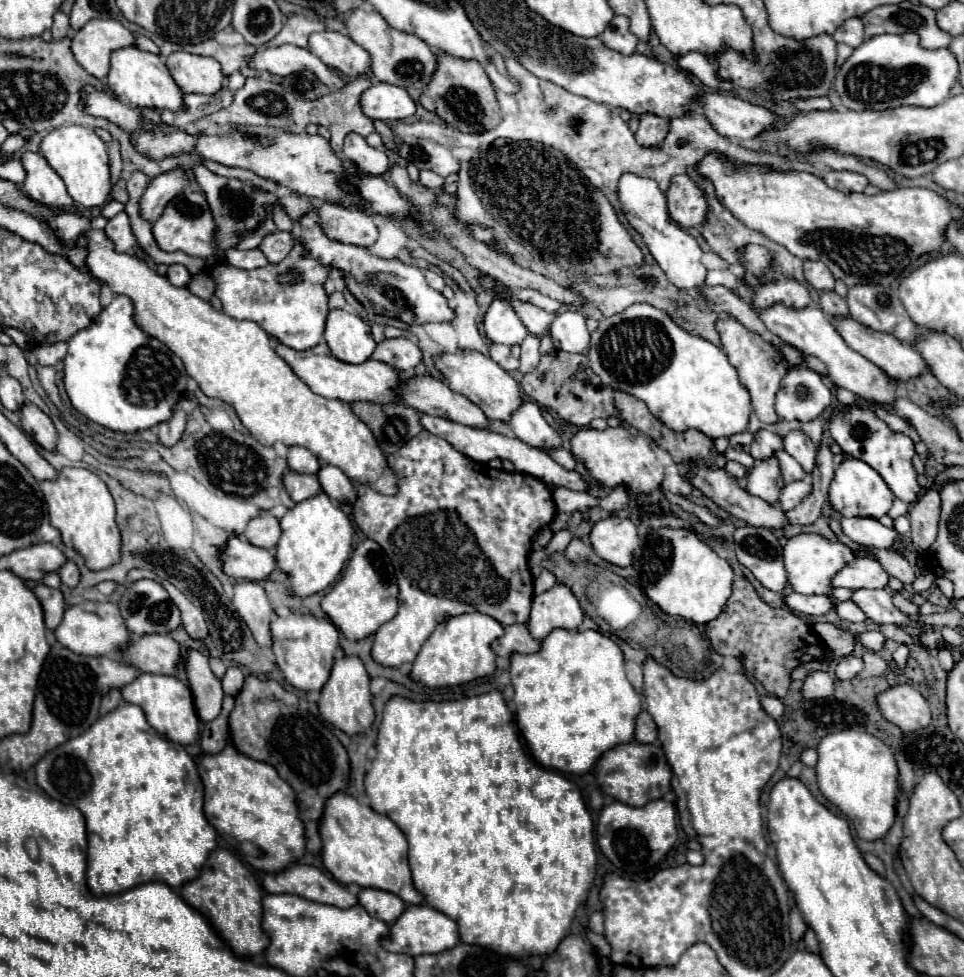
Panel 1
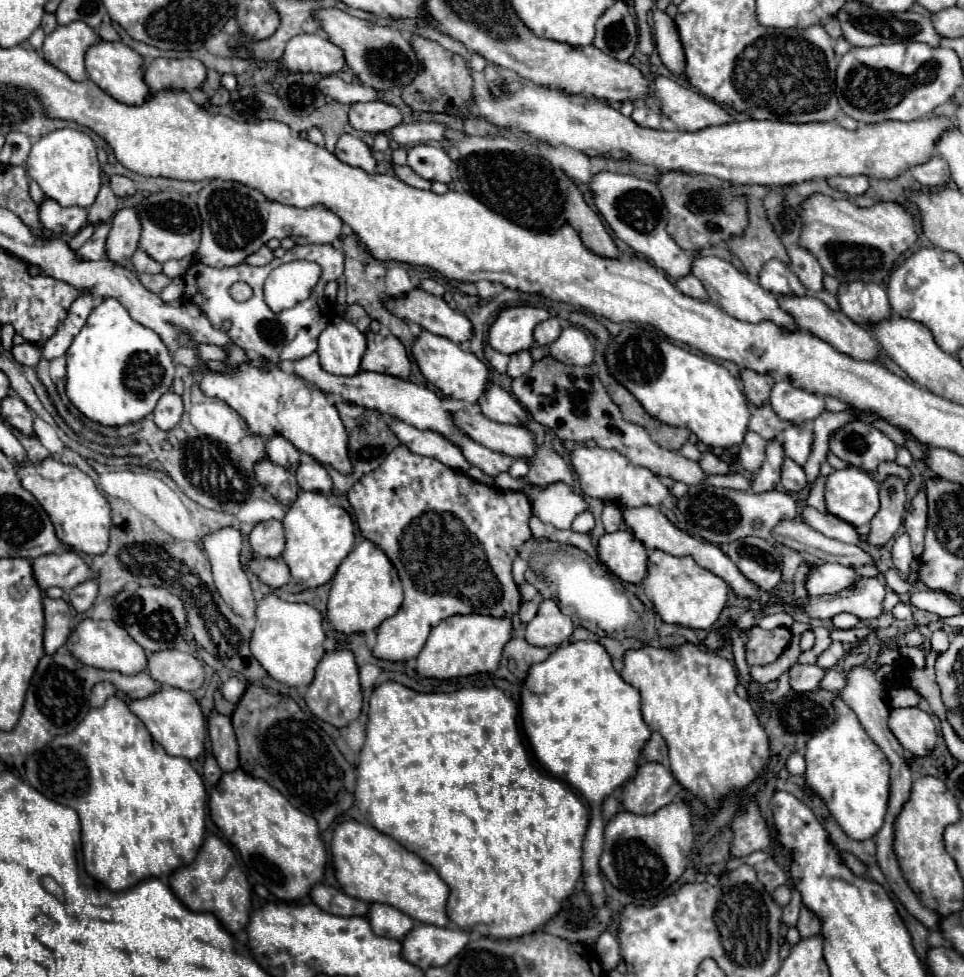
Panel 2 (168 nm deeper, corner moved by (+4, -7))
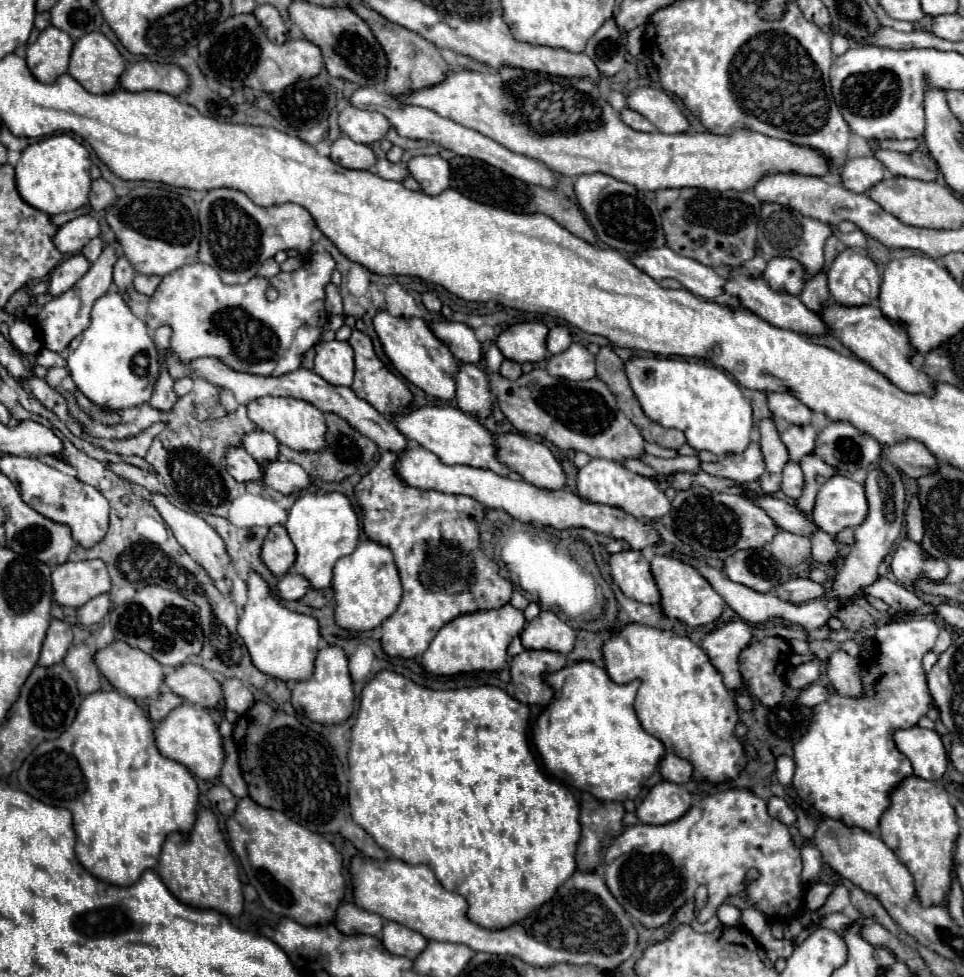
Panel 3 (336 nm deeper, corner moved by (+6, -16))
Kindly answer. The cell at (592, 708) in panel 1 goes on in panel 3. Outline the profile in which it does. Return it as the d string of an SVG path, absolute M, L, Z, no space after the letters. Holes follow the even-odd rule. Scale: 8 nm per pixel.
M576 662L572 666L562 668L560 672L548 674L546 680L554 688L554 698L552 704L542 710L534 726L534 744L542 756L544 766L560 782L580 790L588 790L598 800L636 800L644 782L658 770L660 760L666 756L664 744L640 726L638 716L634 712L634 696L638 684L616 684L610 680L604 668L598 668L592 662Z

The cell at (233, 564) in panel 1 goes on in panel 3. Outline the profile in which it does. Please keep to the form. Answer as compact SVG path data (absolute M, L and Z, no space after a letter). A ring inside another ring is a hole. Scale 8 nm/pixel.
M288 572L288 576L282 576L278 586L276 586L276 592L280 598L284 600L300 600L304 598L308 592L310 592L310 584L304 576L300 576L298 572Z

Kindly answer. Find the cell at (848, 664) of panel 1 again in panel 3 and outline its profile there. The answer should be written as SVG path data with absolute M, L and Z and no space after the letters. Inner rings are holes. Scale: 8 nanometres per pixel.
M810 684L808 688L800 690L800 694L798 694L796 702L798 702L800 706L808 706L808 708L814 708L816 704L824 702L826 698L828 698L828 694L826 694L826 688L824 688L824 686L820 686L820 684Z

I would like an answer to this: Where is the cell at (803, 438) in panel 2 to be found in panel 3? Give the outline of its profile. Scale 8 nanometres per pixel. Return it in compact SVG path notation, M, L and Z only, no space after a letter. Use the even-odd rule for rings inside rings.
M790 424L780 432L780 438L786 444L786 448L790 452L790 458L794 462L800 462L802 456L814 452L816 436L818 436L818 430L812 424L804 424L804 426Z

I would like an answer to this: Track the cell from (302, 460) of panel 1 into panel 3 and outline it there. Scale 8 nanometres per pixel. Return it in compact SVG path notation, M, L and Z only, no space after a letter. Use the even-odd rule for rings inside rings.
M260 428L246 432L242 438L242 446L258 464L264 464L264 460L278 458L278 440Z

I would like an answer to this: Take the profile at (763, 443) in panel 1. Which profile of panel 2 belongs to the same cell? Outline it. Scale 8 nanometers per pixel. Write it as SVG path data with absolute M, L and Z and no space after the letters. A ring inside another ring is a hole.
M750 431L744 443L740 445L740 453L738 453L740 465L748 471L758 471L758 467L764 463L764 457L766 457L766 445L768 441L764 437Z

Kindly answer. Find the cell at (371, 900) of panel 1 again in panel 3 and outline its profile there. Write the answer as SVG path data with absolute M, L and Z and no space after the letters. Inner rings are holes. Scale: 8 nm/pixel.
M386 922L384 932L382 932L382 944L392 954L416 960L420 952L426 948L428 940L420 932L414 932L398 922Z

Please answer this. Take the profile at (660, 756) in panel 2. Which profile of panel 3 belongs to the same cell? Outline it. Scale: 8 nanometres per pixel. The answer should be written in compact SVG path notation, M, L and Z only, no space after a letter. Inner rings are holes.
M666 754L666 758L662 760L660 764L660 772L662 776L668 780L668 782L674 782L674 784L688 784L692 782L692 764L684 758L678 758L674 754Z

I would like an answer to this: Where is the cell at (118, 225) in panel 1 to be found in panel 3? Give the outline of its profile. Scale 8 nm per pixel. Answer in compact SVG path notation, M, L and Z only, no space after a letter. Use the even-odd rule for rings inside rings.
M82 254L66 258L60 266L54 268L54 274L50 274L48 294L60 296L68 292L88 272L88 268L90 268L90 262Z

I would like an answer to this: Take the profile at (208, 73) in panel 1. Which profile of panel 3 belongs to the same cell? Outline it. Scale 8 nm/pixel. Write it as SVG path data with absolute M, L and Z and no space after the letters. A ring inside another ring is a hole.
M138 60L126 66L118 78L118 86L128 92L156 90L170 96L178 96L188 88L188 74L176 64L158 64L150 60Z

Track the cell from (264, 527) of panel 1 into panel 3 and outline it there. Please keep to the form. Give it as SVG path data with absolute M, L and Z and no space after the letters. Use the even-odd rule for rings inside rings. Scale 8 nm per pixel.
M272 526L270 534L266 536L264 544L262 544L262 562L266 564L266 568L276 574L278 578L284 576L292 564L294 564L294 544L286 532L284 526Z

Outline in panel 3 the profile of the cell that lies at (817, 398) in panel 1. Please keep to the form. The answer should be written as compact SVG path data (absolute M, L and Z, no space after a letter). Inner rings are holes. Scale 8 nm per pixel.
M770 392L768 394L768 406L774 418L784 420L786 424L810 424L812 422L812 412L800 404L794 396L780 394L780 392Z

